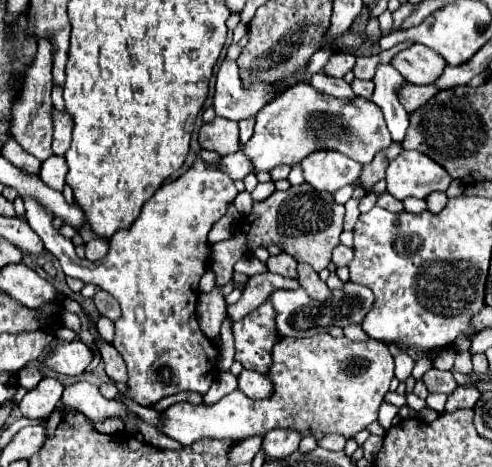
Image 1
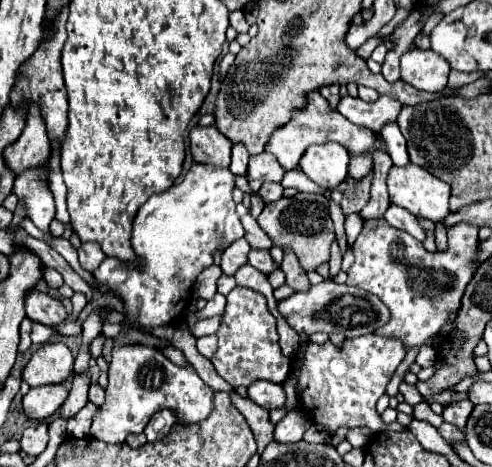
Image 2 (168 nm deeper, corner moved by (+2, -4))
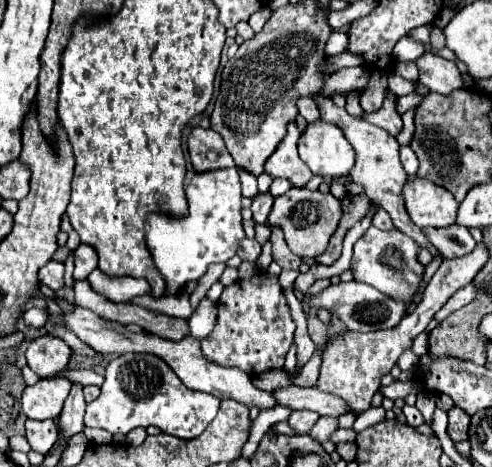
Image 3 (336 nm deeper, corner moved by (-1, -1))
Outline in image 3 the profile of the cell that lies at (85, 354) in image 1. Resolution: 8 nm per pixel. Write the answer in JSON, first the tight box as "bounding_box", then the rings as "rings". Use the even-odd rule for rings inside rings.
{"bounding_box":[27,334,71,378],"rings":[[[51,334],[39,336],[27,348],[27,364],[39,378],[57,376],[67,368],[71,358],[71,348]]]}

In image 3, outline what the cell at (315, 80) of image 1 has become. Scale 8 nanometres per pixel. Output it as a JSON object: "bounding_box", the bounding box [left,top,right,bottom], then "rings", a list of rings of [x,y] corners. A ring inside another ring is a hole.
{"bounding_box":[363,90,403,136],"rings":[[[387,90],[387,96],[385,96],[385,102],[379,110],[367,114],[363,112],[363,120],[367,120],[369,124],[375,124],[383,130],[387,130],[391,136],[397,136],[399,130],[403,128],[403,120],[401,120],[401,114],[397,112],[397,94]]]}

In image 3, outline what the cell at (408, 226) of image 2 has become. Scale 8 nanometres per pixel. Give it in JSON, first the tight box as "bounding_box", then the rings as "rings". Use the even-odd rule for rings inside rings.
{"bounding_box":[423,224,475,258],"rings":[[[459,224],[447,228],[423,228],[423,234],[445,258],[459,258],[475,248],[475,240],[469,230]]]}

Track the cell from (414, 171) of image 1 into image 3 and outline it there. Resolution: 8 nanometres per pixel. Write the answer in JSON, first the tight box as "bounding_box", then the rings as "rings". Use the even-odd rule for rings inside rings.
{"bounding_box":[403,176,459,228],"rings":[[[409,176],[403,186],[403,196],[407,212],[419,228],[443,228],[455,224],[459,204],[443,186],[421,176]]]}

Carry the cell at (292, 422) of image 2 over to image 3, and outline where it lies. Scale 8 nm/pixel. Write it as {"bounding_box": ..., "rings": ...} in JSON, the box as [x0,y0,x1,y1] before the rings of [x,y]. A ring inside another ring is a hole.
{"bounding_box":[287,410,319,434],"rings":[[[293,410],[287,422],[295,430],[295,434],[307,434],[313,428],[313,424],[317,422],[317,418],[319,418],[319,414],[311,412],[311,410]]]}

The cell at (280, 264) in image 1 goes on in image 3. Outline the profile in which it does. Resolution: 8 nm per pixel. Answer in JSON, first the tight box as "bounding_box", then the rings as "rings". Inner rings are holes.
{"bounding_box":[237,238,261,262],"rings":[[[245,238],[243,244],[239,246],[237,254],[241,256],[241,260],[247,260],[247,262],[257,262],[257,258],[261,256],[261,244],[257,240],[249,240]]]}

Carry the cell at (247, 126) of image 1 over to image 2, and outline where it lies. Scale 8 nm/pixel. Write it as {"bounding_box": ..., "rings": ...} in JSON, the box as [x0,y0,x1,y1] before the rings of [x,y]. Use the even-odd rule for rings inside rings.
{"bounding_box":[230,145,250,177],"rings":[[[234,145],[234,147],[232,147],[232,163],[230,163],[230,171],[232,171],[234,175],[244,177],[244,173],[248,171],[248,159],[250,159],[250,155],[248,155],[246,147],[244,147],[244,145]]]}

